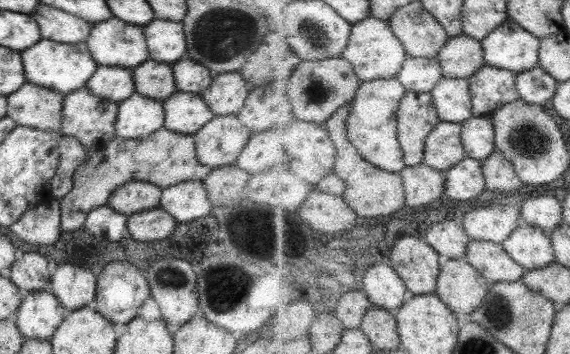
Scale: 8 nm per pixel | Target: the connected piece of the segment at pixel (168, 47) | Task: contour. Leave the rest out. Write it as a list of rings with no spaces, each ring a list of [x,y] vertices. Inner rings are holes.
[[[153,19],[143,26],[143,33],[149,59],[172,65],[184,58],[186,43],[181,23]]]

